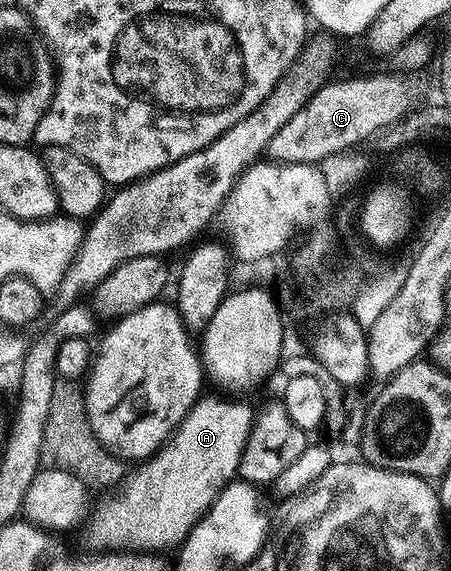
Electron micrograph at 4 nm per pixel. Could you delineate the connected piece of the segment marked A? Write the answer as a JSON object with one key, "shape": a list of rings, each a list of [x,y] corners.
{"shape":[[[204,394],[202,397],[196,399],[195,404],[191,406],[191,412],[187,414],[186,417],[179,422],[178,427],[172,431],[171,438],[168,439],[158,451],[152,454],[151,458],[142,460],[142,462],[136,466],[139,468],[137,468],[136,471],[134,468],[134,470],[124,478],[123,482],[118,484],[117,490],[114,492],[116,495],[113,496],[112,499],[105,500],[104,503],[100,505],[96,513],[94,510],[93,519],[95,515],[95,531],[104,539],[105,542],[108,543],[108,545],[106,545],[108,548],[138,549],[143,553],[151,553],[157,549],[154,547],[173,546],[172,548],[174,548],[176,545],[182,544],[186,535],[195,528],[196,521],[198,521],[198,519],[202,519],[203,514],[213,505],[215,498],[223,492],[223,488],[238,476],[241,453],[247,444],[247,438],[251,432],[251,426],[255,424],[256,412],[254,410],[251,411],[250,405],[242,403],[239,399],[222,399],[219,395],[206,395],[207,394]]]}

